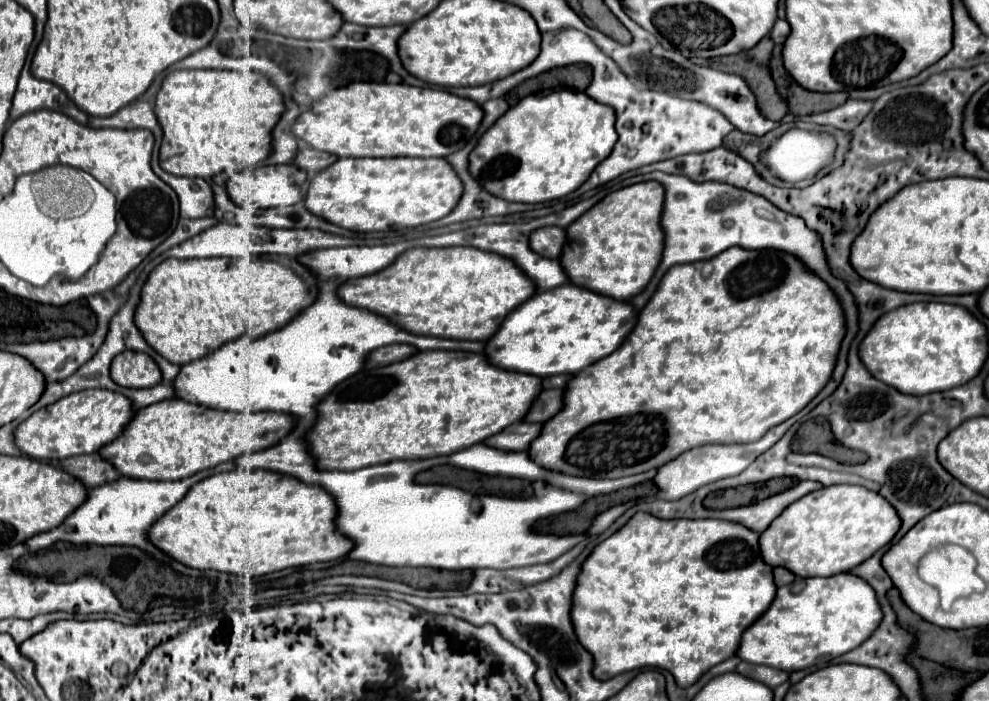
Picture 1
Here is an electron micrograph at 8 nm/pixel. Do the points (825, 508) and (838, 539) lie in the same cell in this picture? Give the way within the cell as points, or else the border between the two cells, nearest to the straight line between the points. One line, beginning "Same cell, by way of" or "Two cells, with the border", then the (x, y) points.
Same cell, by way of (825, 527)

